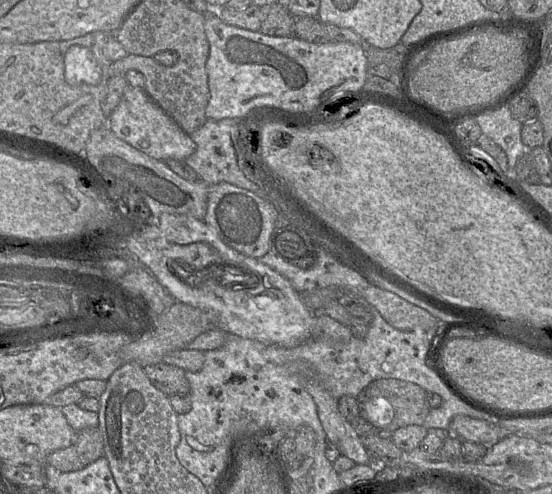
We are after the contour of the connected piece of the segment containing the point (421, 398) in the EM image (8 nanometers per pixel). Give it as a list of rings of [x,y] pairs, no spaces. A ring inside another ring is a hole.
[[[393,378],[376,379],[356,396],[360,416],[376,429],[394,432],[409,425],[423,425],[430,407],[427,391],[419,385]]]

